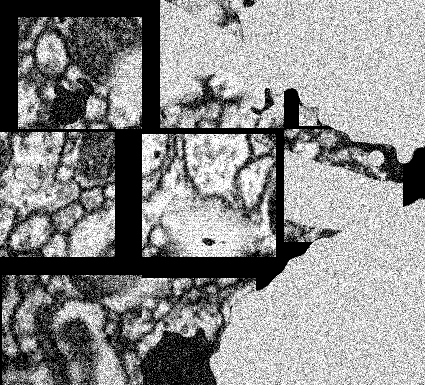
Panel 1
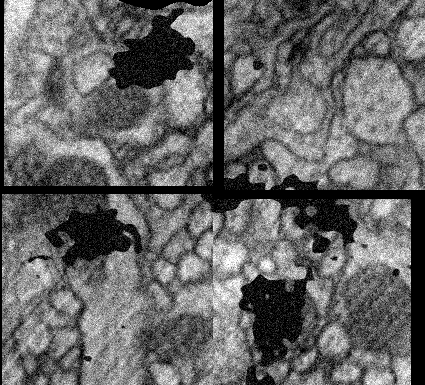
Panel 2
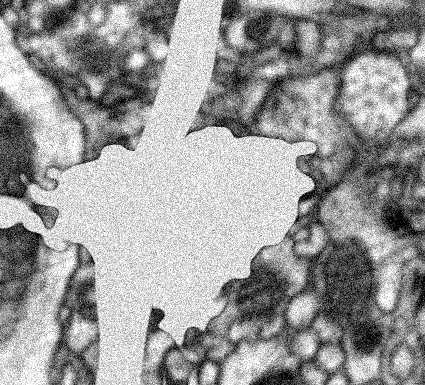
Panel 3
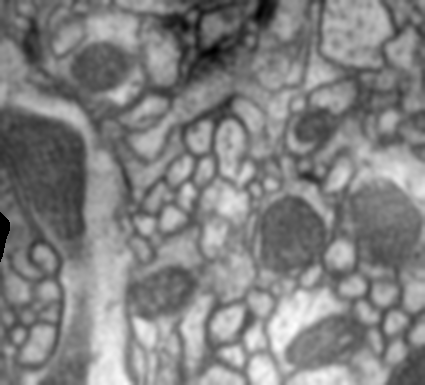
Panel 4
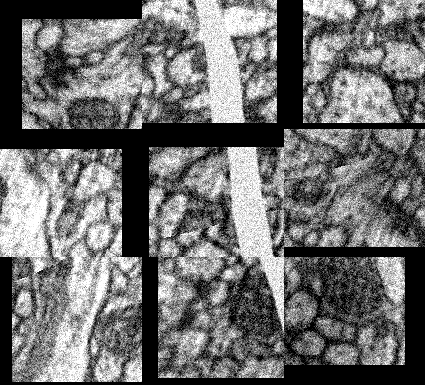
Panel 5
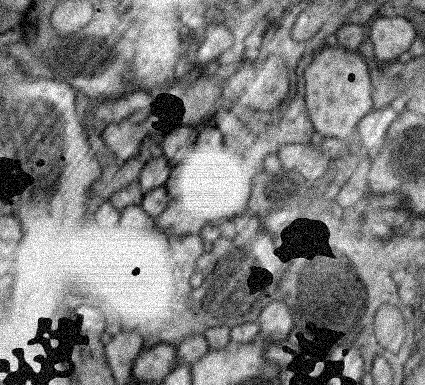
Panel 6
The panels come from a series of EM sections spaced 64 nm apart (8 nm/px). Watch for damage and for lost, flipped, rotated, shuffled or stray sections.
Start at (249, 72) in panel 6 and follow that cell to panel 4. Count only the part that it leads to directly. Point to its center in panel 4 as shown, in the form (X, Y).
(271, 68)

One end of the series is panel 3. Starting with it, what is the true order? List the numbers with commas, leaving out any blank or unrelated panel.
3, 5, 4, 2, 6, 1

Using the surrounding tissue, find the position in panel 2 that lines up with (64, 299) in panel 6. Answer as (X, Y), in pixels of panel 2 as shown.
(136, 359)

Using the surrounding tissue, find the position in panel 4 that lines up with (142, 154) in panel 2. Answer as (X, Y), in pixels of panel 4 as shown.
(117, 115)

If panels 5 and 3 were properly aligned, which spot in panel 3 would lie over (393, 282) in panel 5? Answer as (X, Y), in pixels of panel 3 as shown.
(388, 288)

